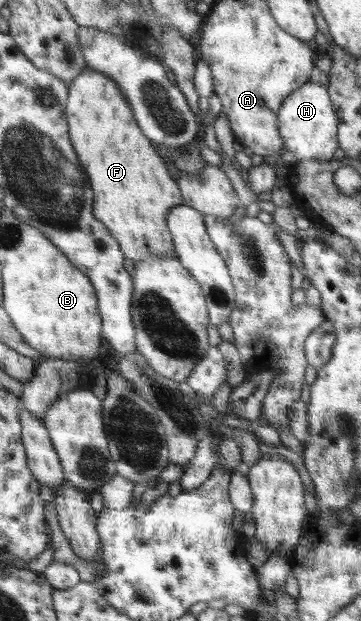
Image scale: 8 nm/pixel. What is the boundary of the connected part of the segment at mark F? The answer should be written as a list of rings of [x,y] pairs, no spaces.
[[[86,67],[70,83],[64,113],[68,123],[68,139],[93,190],[93,214],[110,231],[112,238],[118,241],[124,258],[130,258],[136,265],[146,257],[176,257],[172,235],[166,226],[166,217],[172,207],[183,202],[182,194],[162,157],[156,152],[155,143],[140,131],[132,107],[128,105],[124,93],[116,87],[115,80]]]

